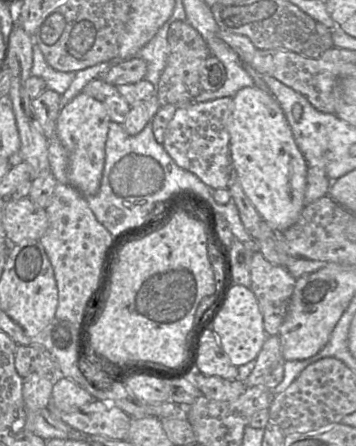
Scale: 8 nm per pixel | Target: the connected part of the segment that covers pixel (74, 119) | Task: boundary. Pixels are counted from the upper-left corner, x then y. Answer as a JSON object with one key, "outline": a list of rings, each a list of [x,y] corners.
{"outline":[[[81,92],[66,103],[56,121],[56,135],[68,153],[69,185],[85,196],[96,194],[105,160],[105,142],[111,119],[105,105]]]}

